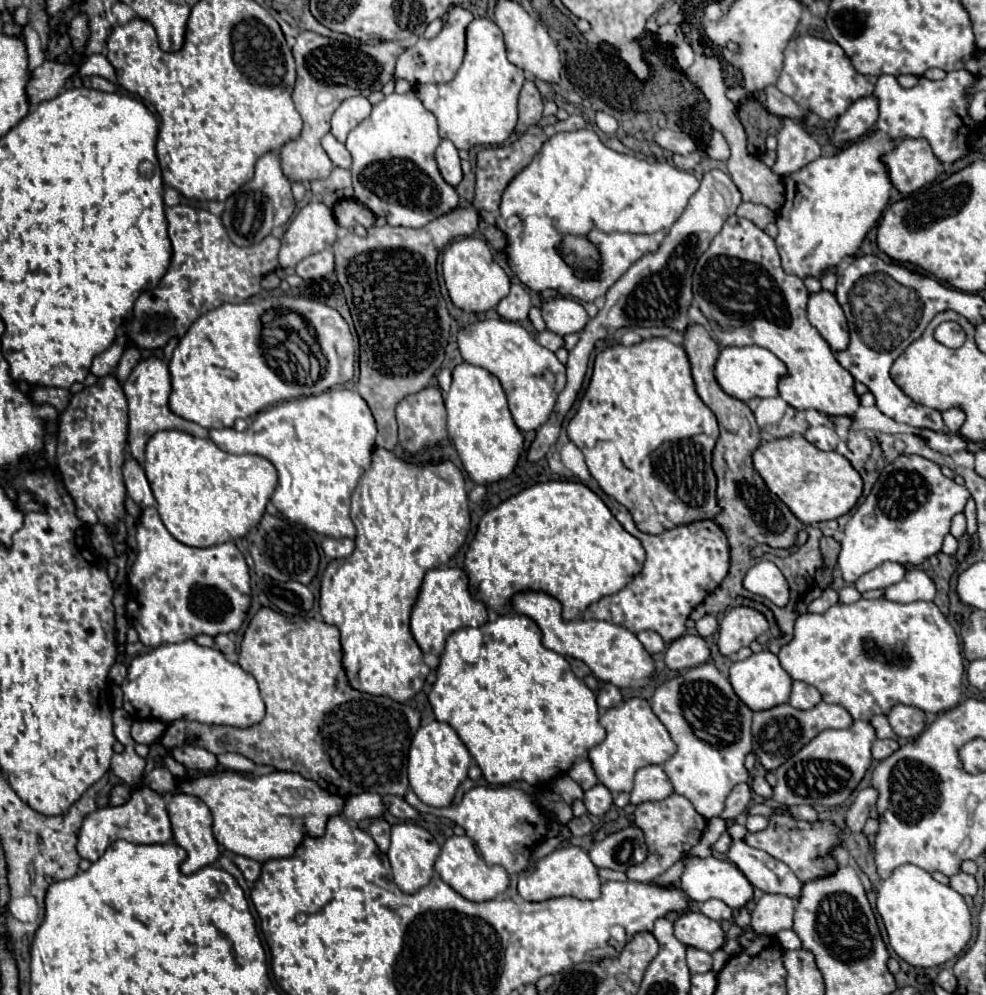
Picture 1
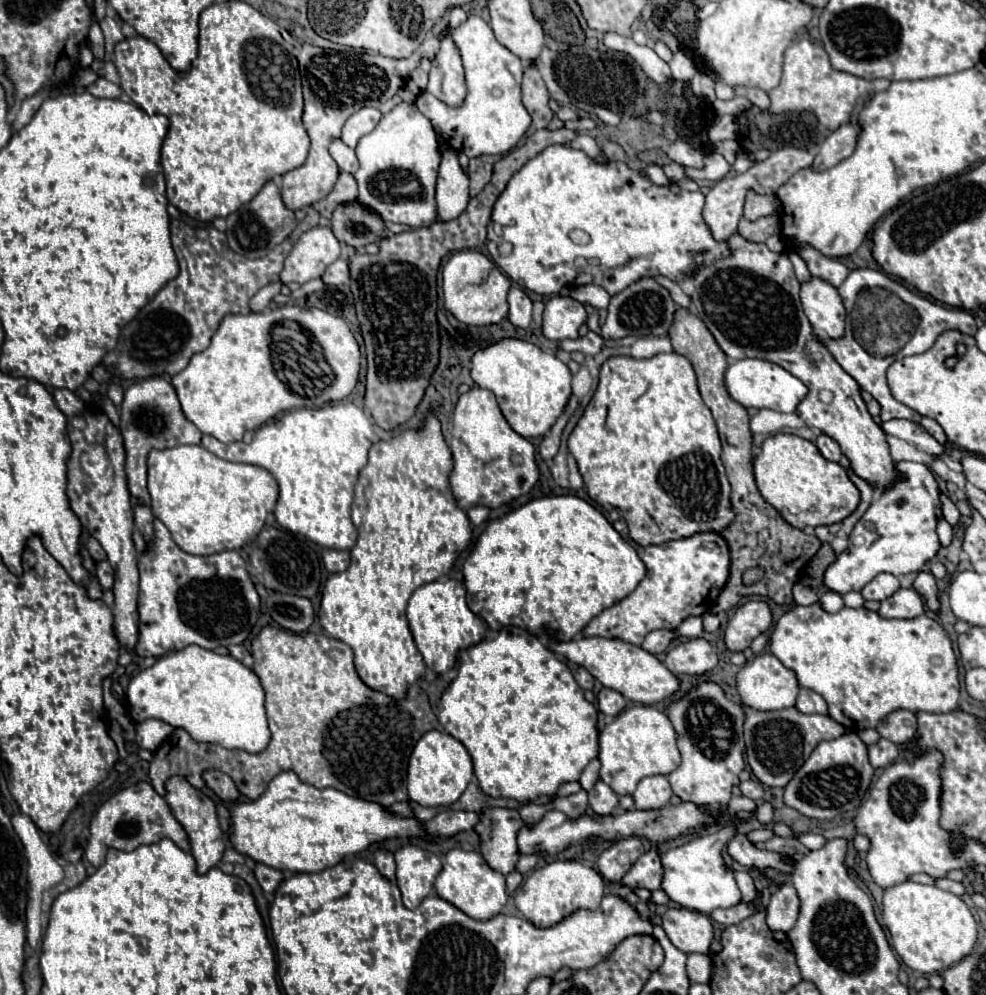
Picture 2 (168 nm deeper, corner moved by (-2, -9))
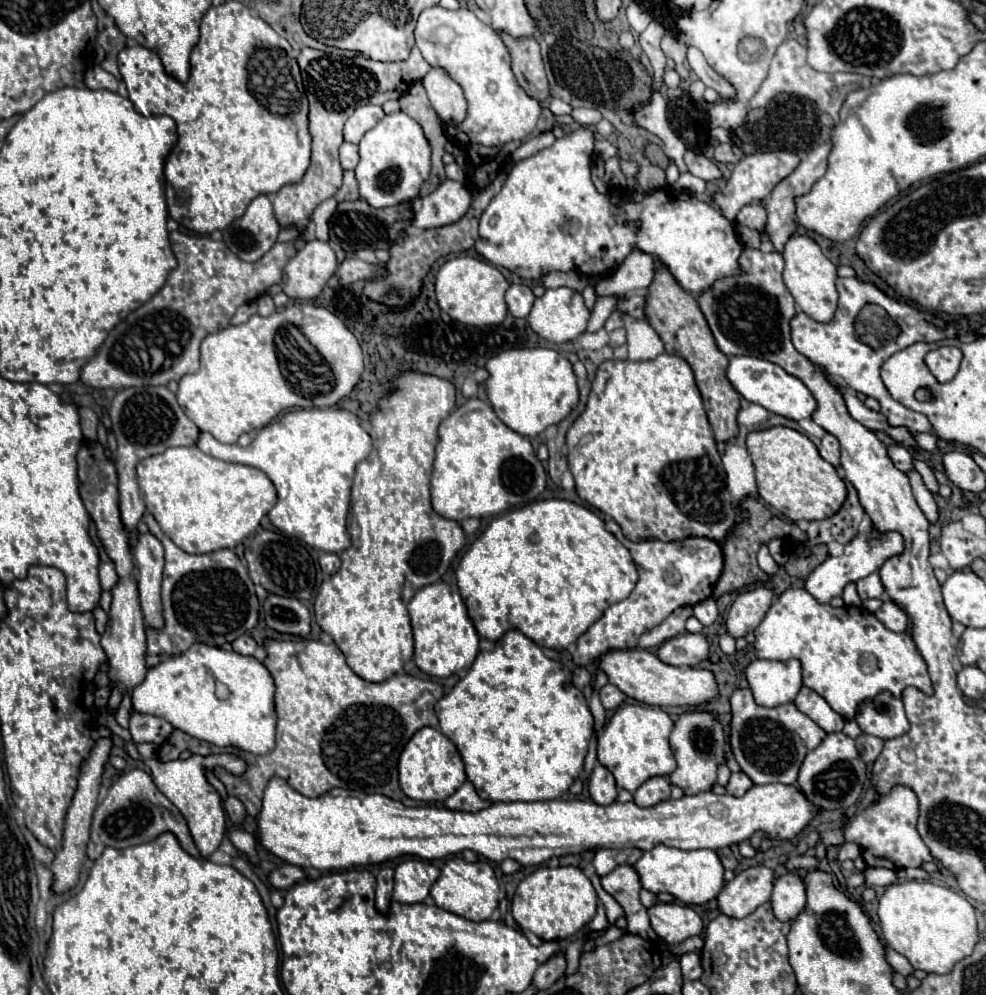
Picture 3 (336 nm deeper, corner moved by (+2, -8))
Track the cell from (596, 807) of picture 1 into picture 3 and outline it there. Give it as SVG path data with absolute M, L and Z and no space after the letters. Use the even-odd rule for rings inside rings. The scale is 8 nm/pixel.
M597 764L597 766L593 768L593 772L591 772L591 778L589 778L589 794L591 794L591 798L593 798L597 804L601 804L601 806L611 804L613 800L617 800L615 778L613 778L613 774L611 774L605 766L601 766L601 764Z

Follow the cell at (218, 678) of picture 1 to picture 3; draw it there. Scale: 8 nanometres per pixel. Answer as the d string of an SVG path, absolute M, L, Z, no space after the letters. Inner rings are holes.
M197 642L187 652L149 668L145 680L135 686L131 698L133 710L161 716L169 720L173 728L197 740L253 754L269 754L275 748L275 682L265 664L253 656ZM217 684L229 688L231 696L227 700L217 698Z

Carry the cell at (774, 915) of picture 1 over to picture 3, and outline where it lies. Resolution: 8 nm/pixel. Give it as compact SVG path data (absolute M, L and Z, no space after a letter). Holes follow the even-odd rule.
M787 872L775 880L771 904L779 920L793 920L805 908L805 882L799 874Z

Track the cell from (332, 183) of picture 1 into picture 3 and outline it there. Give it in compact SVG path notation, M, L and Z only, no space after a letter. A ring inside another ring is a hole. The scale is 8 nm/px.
M347 170L343 174L343 186L341 190L335 194L337 202L343 202L343 200L357 200L359 198L359 188L357 188L357 180L355 180L355 172L353 170Z

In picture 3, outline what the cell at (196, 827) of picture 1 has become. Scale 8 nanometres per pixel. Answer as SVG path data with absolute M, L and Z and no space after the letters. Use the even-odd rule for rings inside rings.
M127 741L124 746L127 754L133 759L141 760L145 763L151 776L157 784L157 788L179 808L179 812L185 816L191 836L197 844L197 848L201 850L201 856L207 858L209 854L213 854L225 834L225 810L221 808L221 794L209 784L205 772L213 772L217 766L225 768L225 770L237 770L237 776L241 776L241 772L245 772L245 760L241 760L241 756L235 754L209 754L209 756L199 756L193 754L187 760L171 760L171 762L159 762L159 760L144 759L140 756L135 743Z

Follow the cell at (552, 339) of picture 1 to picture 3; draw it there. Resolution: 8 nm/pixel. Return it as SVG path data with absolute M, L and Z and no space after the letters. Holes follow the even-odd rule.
M599 296L595 300L587 332L597 332L599 328L603 328L605 320L617 310L617 300L621 300L621 296Z

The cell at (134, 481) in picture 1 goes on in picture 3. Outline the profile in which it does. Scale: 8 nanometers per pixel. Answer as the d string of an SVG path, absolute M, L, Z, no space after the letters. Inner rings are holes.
M141 534L135 546L137 562L137 588L139 604L145 616L145 622L153 630L165 626L161 610L161 576L163 576L163 546L153 534Z

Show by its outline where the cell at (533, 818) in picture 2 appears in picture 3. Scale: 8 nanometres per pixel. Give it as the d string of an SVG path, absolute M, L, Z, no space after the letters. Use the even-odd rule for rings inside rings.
M465 780L465 784L445 802L447 808L451 810L463 810L463 812L477 812L487 808L491 802L485 802L479 798L479 794L475 792L473 784L469 780Z

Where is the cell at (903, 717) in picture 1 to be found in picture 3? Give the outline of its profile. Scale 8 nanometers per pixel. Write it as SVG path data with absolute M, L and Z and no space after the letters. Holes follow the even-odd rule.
M889 692L877 694L873 700L861 702L855 722L865 734L889 740L909 732L909 720L903 710L903 702Z

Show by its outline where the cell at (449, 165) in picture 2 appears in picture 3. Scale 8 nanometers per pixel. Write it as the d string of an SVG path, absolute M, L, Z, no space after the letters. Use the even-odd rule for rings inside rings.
M445 180L429 196L421 200L415 212L413 226L417 228L439 228L457 222L465 216L471 204L471 190L453 180Z

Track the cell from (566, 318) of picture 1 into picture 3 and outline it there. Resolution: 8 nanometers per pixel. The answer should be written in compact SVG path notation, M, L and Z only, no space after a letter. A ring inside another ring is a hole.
M561 286L545 290L545 294L535 300L527 322L541 338L563 344L585 332L589 314L581 292Z

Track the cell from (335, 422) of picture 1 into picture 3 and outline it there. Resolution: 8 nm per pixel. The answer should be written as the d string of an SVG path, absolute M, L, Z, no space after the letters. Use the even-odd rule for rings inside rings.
M330 391L331 402L333 406L327 408L317 408L317 395L309 398L313 400L313 406L309 404L309 408L289 408L289 410L281 410L265 428L253 430L253 432L245 432L237 438L235 444L225 444L215 440L209 432L201 432L197 446L219 460L225 462L237 462L237 464L247 464L247 466L255 466L259 470L263 470L269 480L275 484L279 500L277 504L271 508L269 512L269 520L271 524L289 534L295 536L299 540L303 540L305 544L313 546L315 550L323 550L323 552L343 552L351 546L347 528L345 528L345 520L347 520L347 512L349 512L349 496L351 496L351 484L353 484L353 474L355 474L355 466L365 460L365 456L369 456L371 452L371 436L367 434L370 423L367 426L361 424L361 420L357 420L357 416L349 410L341 410L339 402L335 404L335 394Z

